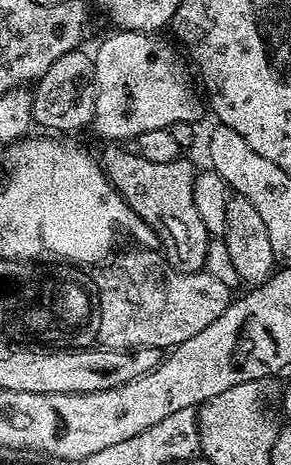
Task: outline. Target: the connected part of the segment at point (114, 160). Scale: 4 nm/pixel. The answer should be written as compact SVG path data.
M118 144L107 145L107 150L100 154L100 165L110 180L110 185L118 191L118 195L126 201L131 208L135 219L143 218L150 226L166 233L170 241L170 250L174 253L173 261L181 269L187 272L198 272L205 267L206 253L212 241L212 235L206 230L200 215L196 210L193 200L193 184L196 175L196 167L190 162L185 162L185 157L180 156L176 160L168 160L168 164L156 164L153 160L144 160L137 152L130 148L123 148Z

